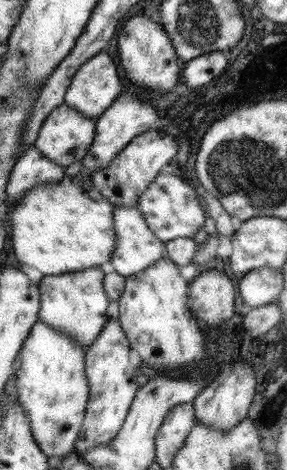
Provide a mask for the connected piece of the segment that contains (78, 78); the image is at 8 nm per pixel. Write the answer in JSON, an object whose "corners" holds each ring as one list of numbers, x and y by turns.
{"corners":[[105,50,72,75,63,102,86,117,99,117,122,92,116,64]]}

